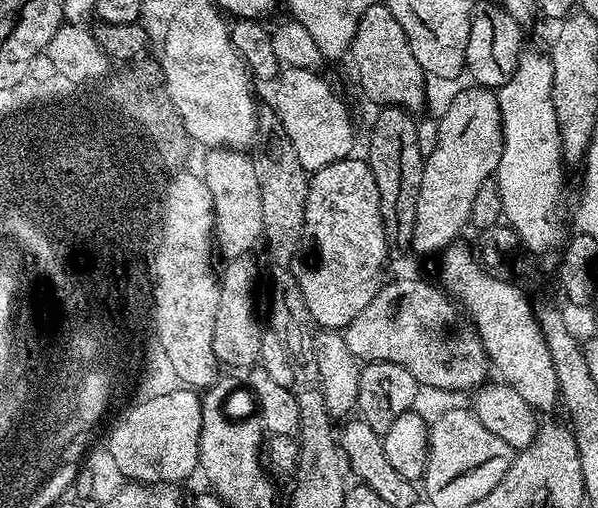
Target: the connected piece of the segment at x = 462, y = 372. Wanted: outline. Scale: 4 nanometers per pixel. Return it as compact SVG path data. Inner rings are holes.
M415 277L386 282L373 295L373 303L347 325L347 346L360 362L388 361L405 367L420 386L474 391L488 380L487 352L462 308L435 285Z

